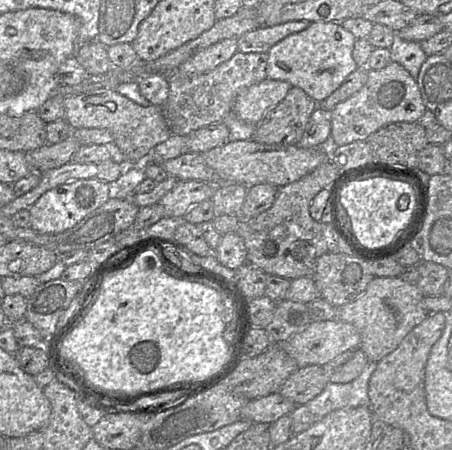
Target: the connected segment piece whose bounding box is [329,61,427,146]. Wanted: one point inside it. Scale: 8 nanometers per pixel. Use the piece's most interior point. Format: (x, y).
(390, 95)

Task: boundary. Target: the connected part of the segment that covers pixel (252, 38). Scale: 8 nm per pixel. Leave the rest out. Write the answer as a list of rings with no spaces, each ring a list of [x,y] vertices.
[[[306,20],[290,21],[272,27],[261,27],[250,31],[238,39],[238,52],[267,53],[272,46],[287,36],[303,31],[311,22]]]

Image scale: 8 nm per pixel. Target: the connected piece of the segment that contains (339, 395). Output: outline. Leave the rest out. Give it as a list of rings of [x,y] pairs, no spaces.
[[[369,361],[361,374],[351,382],[329,382],[319,395],[300,405],[306,405],[317,420],[337,409],[370,407],[368,386],[377,364],[378,362]]]

